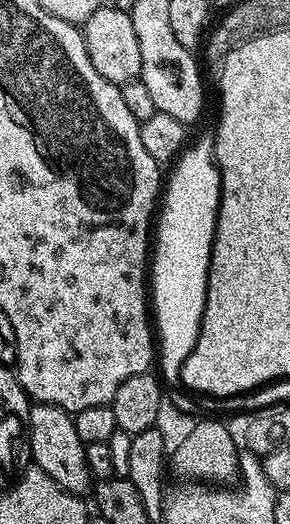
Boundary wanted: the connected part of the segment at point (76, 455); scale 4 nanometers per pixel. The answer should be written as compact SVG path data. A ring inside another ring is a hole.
M36 403L29 406L26 416L26 447L32 450L31 462L46 473L62 489L71 495L87 496L93 490L94 480L86 461L86 444L78 437L78 429L74 429L74 418L49 403Z

